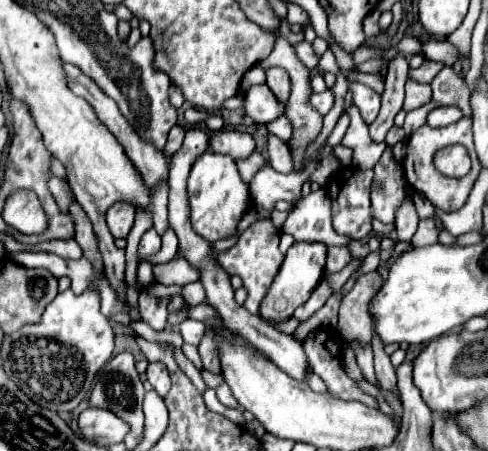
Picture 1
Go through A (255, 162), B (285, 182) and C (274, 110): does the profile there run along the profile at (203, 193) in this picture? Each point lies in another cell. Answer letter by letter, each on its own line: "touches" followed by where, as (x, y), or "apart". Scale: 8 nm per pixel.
A: touches (239, 174)
B: touches (248, 194)
C: apart

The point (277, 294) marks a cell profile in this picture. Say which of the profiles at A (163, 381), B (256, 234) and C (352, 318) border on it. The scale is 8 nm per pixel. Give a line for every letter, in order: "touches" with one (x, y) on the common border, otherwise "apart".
A: apart
B: touches (271, 284)
C: apart

